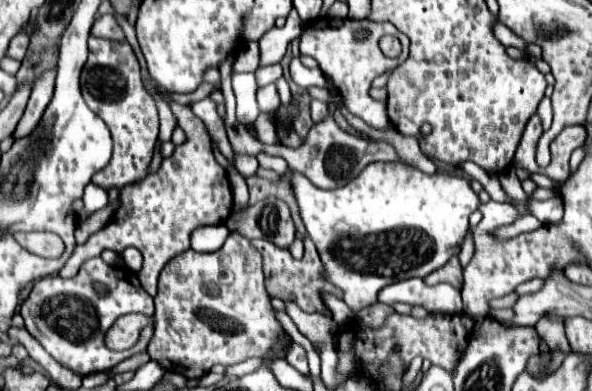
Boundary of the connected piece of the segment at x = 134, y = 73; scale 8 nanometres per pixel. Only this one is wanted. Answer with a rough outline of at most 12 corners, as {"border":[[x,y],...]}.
{"border":[[89,37],[85,103],[115,141],[93,183],[143,179],[159,135],[127,41]]}

